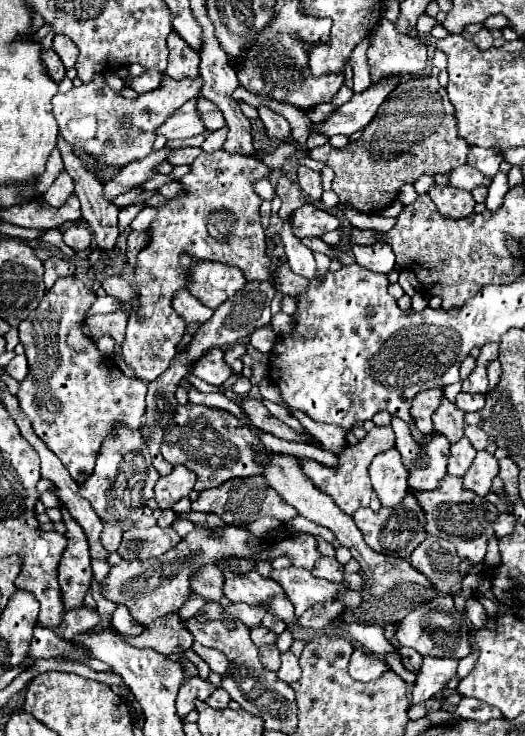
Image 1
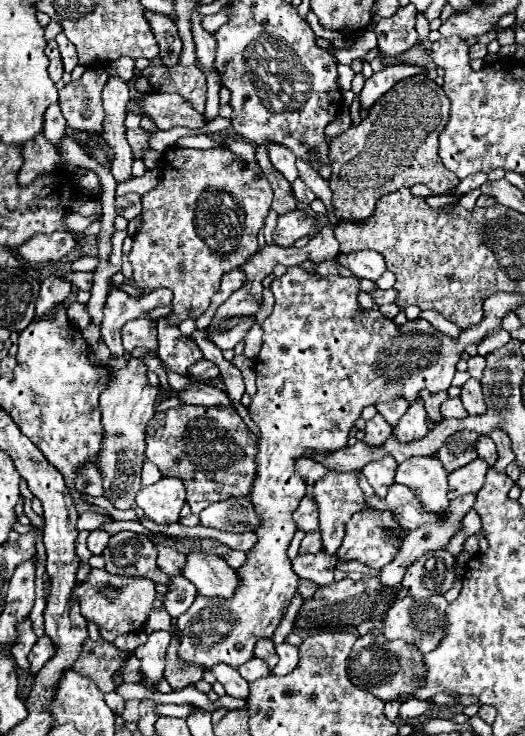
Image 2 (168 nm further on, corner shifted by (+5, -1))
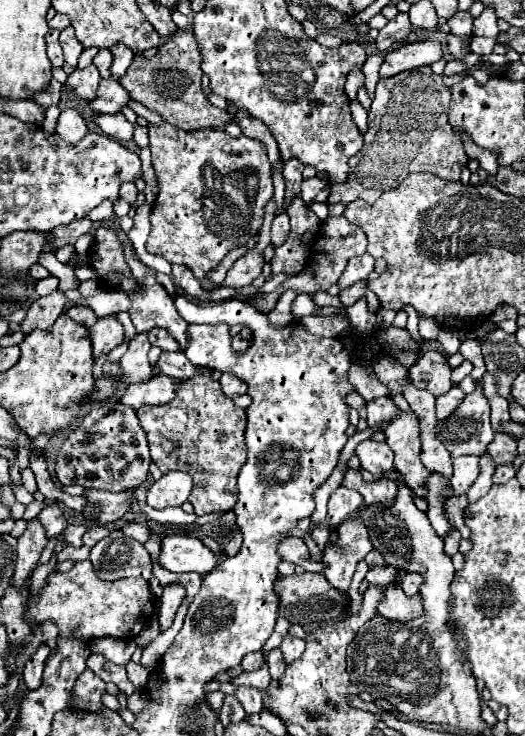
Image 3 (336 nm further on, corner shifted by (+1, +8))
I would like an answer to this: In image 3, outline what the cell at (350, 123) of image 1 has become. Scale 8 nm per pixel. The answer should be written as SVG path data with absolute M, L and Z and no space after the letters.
M419 40L409 42L393 52L389 52L381 64L381 80L395 76L405 70L415 70L419 66L431 66L443 56L439 40Z

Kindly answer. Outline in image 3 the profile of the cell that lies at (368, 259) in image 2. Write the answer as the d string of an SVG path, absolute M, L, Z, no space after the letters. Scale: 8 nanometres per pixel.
M361 254L357 258L351 258L339 278L339 288L347 288L351 284L355 284L357 280L367 278L375 268L375 258L371 254Z

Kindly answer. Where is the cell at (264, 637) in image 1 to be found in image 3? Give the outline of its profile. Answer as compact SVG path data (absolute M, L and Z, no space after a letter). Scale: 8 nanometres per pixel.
M275 648L275 650L267 652L265 660L267 660L267 666L269 666L271 678L281 678L281 676L283 676L283 672L285 672L285 666L287 666L287 664L285 664L285 660L283 660L281 650L279 650L279 648Z

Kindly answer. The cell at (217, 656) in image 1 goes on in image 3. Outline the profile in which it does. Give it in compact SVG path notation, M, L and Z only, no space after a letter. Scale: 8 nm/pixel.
M237 686L235 696L239 698L239 702L243 704L243 708L245 708L247 714L261 712L263 700L261 700L261 694L259 694L257 688L253 688L253 686Z

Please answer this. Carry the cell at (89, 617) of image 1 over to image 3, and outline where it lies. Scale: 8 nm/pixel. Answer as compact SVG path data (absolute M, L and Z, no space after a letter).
M41 644L41 646L37 648L37 652L27 660L25 670L23 670L23 680L25 680L25 684L27 684L29 690L39 688L39 684L41 684L41 674L43 674L43 666L45 666L45 660L47 660L49 652L51 652L49 646L47 646L47 644Z

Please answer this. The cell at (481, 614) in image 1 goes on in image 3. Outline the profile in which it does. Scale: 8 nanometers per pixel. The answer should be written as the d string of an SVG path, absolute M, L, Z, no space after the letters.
M409 572L409 574L403 578L403 582L401 582L401 588L403 588L403 592L405 592L407 596L415 596L415 594L419 594L419 590L421 590L421 584L423 584L423 574Z

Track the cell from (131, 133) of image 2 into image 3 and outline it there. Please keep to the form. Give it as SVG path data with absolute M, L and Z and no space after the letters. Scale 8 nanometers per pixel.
M101 114L101 116L95 116L95 122L99 124L99 128L115 138L115 140L121 140L121 142L129 142L133 140L133 132L135 132L135 126L121 114Z

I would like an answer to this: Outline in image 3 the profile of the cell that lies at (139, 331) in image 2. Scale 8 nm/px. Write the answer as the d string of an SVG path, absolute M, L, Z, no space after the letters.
M153 328L153 330L149 330L147 332L147 336L149 336L149 342L153 344L153 346L159 346L163 352L173 352L173 350L179 350L179 344L175 342L175 338L167 332L167 330L161 330L161 328Z

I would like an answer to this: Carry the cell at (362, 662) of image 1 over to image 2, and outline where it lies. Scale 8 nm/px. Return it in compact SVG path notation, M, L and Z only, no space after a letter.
M373 627L367 635L355 641L347 659L347 675L353 681L353 685L367 689L375 697L381 697L381 701L385 703L397 701L401 697L413 699L415 689L425 681L425 661L423 653L415 645L403 641L387 641L383 633L377 627Z

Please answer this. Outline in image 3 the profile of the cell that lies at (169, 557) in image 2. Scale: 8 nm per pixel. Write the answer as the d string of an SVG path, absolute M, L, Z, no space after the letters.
M137 522L125 524L125 526L123 526L123 532L125 532L127 536L131 536L131 538L143 542L143 544L145 544L145 542L149 540L149 536L153 534L153 530L151 530L149 526L145 526L145 524L137 524Z

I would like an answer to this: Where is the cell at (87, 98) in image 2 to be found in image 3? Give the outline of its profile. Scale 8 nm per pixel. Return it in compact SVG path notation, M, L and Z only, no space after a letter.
M89 64L87 68L83 70L75 70L67 82L65 82L65 90L67 92L73 92L77 94L79 98L83 98L85 102L93 102L93 98L97 96L97 86L101 82L101 76L99 76L99 70L95 64Z

